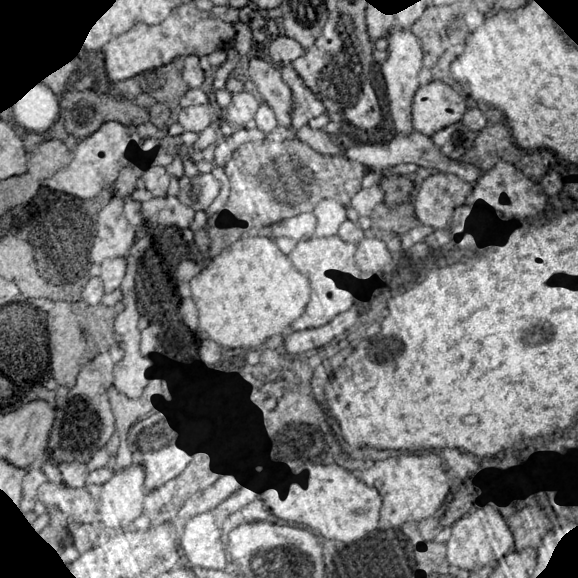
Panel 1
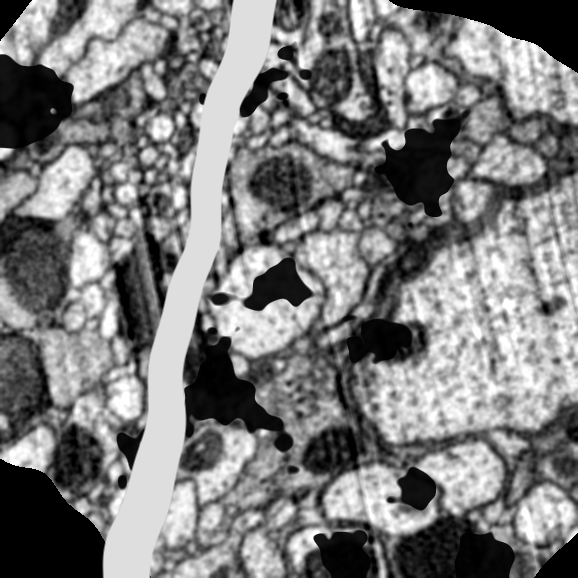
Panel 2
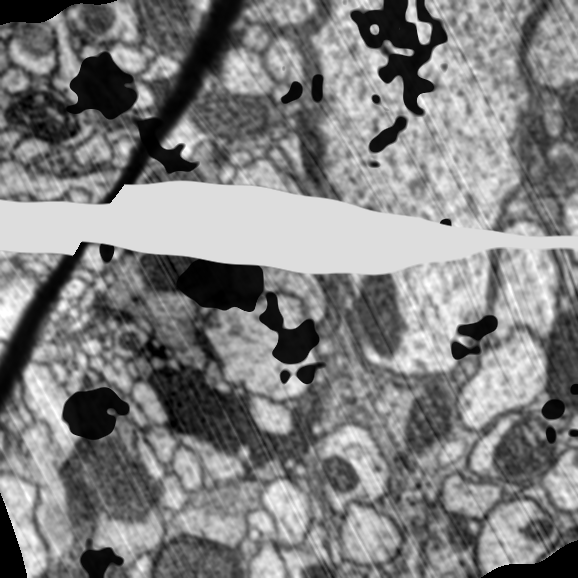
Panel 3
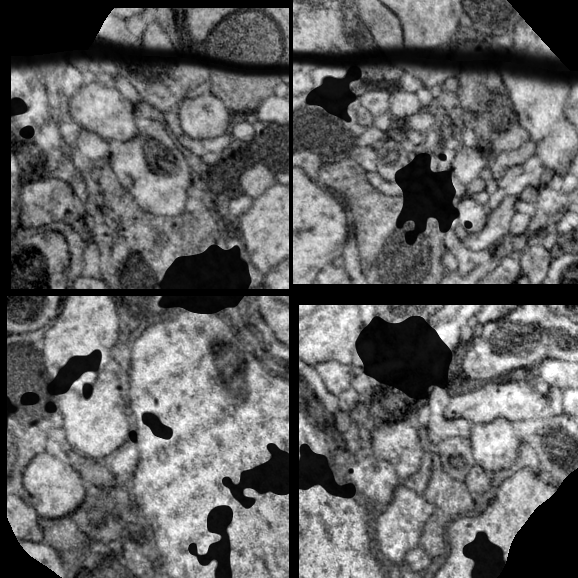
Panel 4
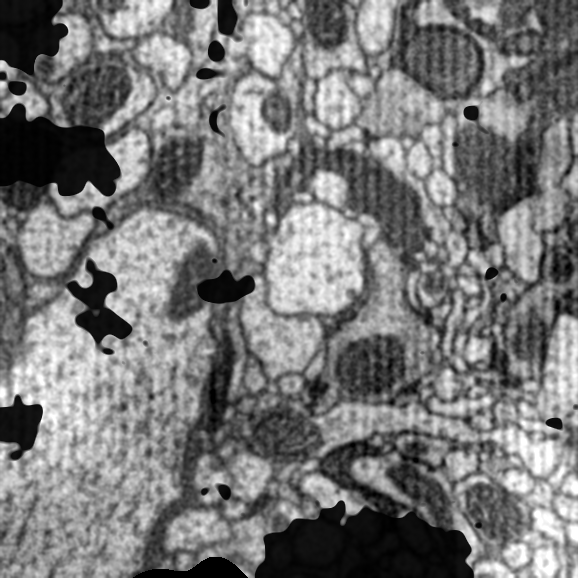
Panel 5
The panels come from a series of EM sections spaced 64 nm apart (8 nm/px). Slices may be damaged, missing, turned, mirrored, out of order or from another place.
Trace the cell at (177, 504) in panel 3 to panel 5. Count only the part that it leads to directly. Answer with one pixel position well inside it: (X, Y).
(432, 136)

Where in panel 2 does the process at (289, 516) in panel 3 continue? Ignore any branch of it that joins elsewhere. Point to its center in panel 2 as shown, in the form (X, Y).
(125, 396)

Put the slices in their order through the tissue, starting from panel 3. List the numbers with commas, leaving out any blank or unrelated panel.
3, 5, 4, 2, 1

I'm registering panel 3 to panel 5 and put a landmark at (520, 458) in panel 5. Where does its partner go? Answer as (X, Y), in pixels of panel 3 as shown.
(34, 174)

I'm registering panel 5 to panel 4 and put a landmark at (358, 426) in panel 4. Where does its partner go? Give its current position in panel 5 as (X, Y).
(235, 426)

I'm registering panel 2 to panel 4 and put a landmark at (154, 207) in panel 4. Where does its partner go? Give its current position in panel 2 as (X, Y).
(253, 447)

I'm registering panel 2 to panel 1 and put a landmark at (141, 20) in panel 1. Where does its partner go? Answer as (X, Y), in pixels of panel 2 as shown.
(97, 42)

